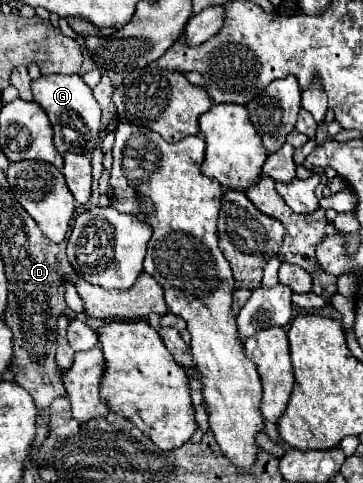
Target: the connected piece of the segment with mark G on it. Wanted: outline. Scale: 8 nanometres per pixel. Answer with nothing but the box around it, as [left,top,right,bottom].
[31,74,101,154]

